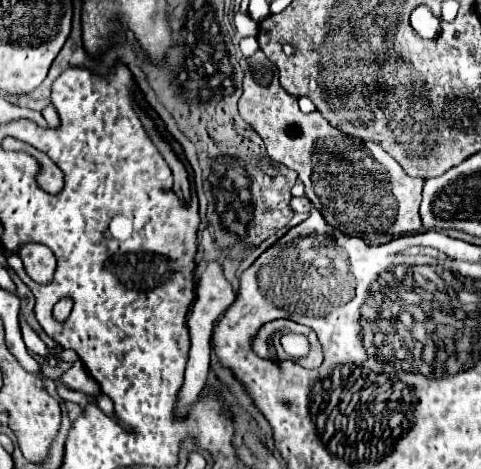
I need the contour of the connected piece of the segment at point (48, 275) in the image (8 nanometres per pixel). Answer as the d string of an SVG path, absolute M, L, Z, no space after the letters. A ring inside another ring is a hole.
M24 245L20 249L20 257L24 261L26 273L36 281L36 283L50 283L54 269L56 269L56 257L50 253L48 247L44 245Z

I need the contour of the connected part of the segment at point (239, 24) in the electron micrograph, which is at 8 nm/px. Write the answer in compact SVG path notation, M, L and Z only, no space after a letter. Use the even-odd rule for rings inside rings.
M236 13L234 17L234 25L240 37L248 37L248 35L258 35L258 23L254 23L246 13Z

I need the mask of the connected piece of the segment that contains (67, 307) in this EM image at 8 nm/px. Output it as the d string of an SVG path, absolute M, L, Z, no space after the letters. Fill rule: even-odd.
M64 298L60 300L53 309L53 317L57 321L63 322L70 315L70 311L72 310L73 303L71 299Z

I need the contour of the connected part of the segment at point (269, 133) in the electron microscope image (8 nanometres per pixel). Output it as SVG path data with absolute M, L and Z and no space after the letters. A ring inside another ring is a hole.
M256 51L246 61L248 61L248 67L244 73L244 93L238 103L240 115L262 137L270 159L298 173L300 181L306 187L306 197L322 213L322 217L338 231L346 235L362 237L366 243L374 243L374 245L396 239L396 237L404 237L404 235L416 235L422 227L418 207L420 207L424 181L418 177L410 179L410 175L406 175L406 171L378 143L362 141L362 139L340 133L318 111L304 115L298 109L296 97L292 97L290 93L282 89L278 81L276 65L270 63L262 51Z

